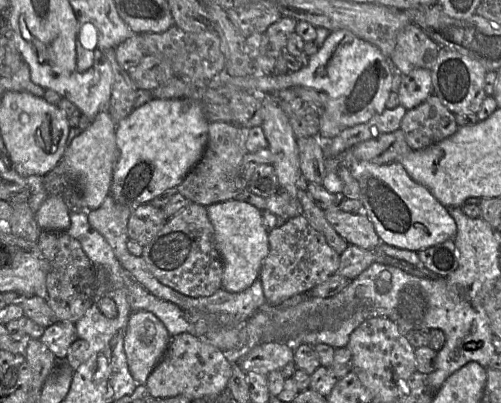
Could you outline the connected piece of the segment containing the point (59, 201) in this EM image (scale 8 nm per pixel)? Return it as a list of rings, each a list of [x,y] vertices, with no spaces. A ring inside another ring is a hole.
[[[47,196],[36,212],[36,221],[41,230],[66,232],[70,226],[71,209],[63,197]]]

